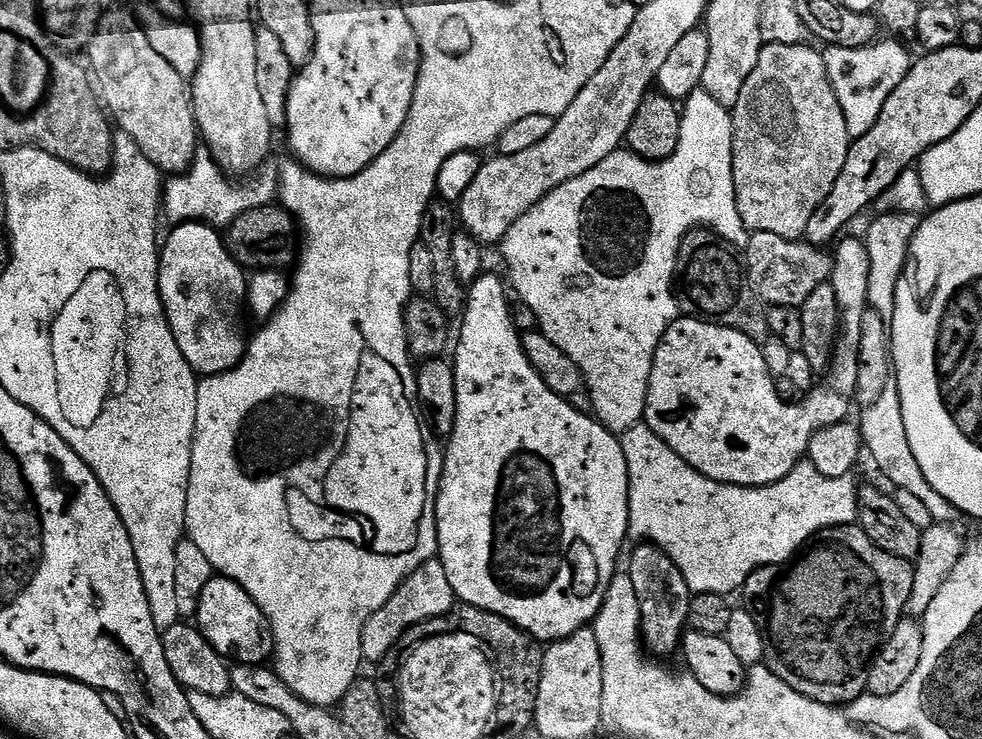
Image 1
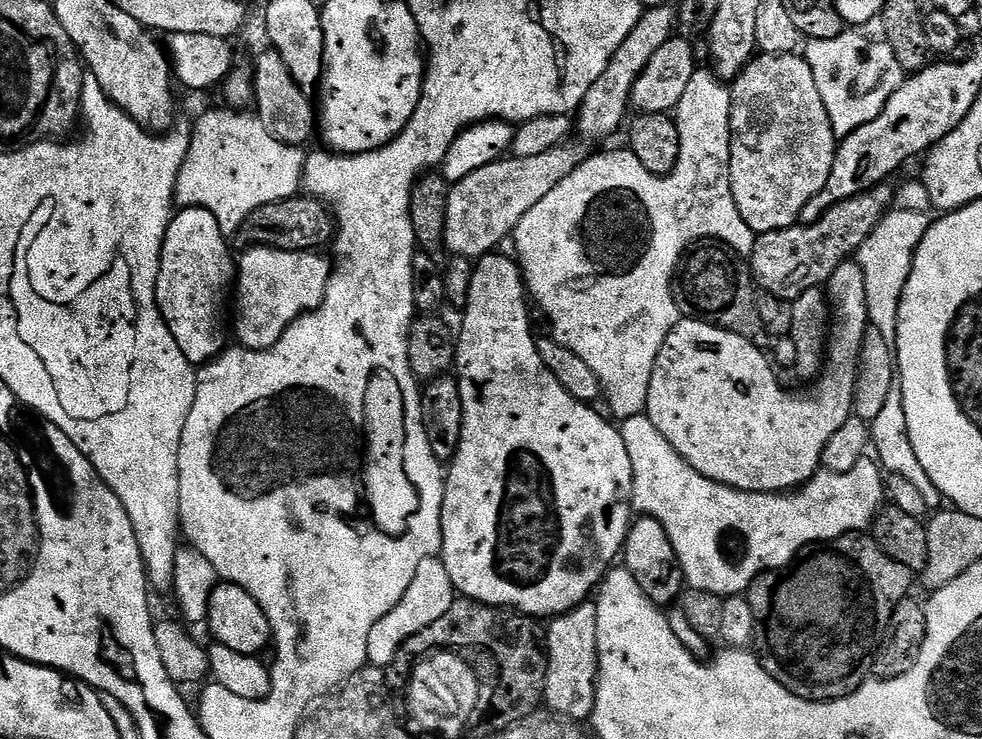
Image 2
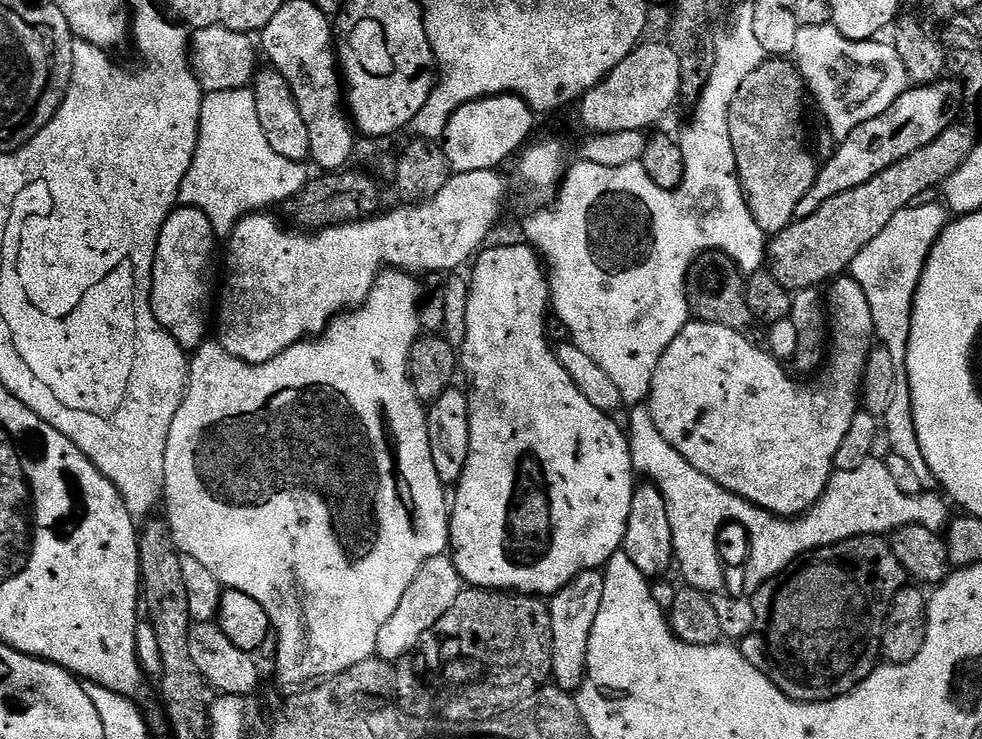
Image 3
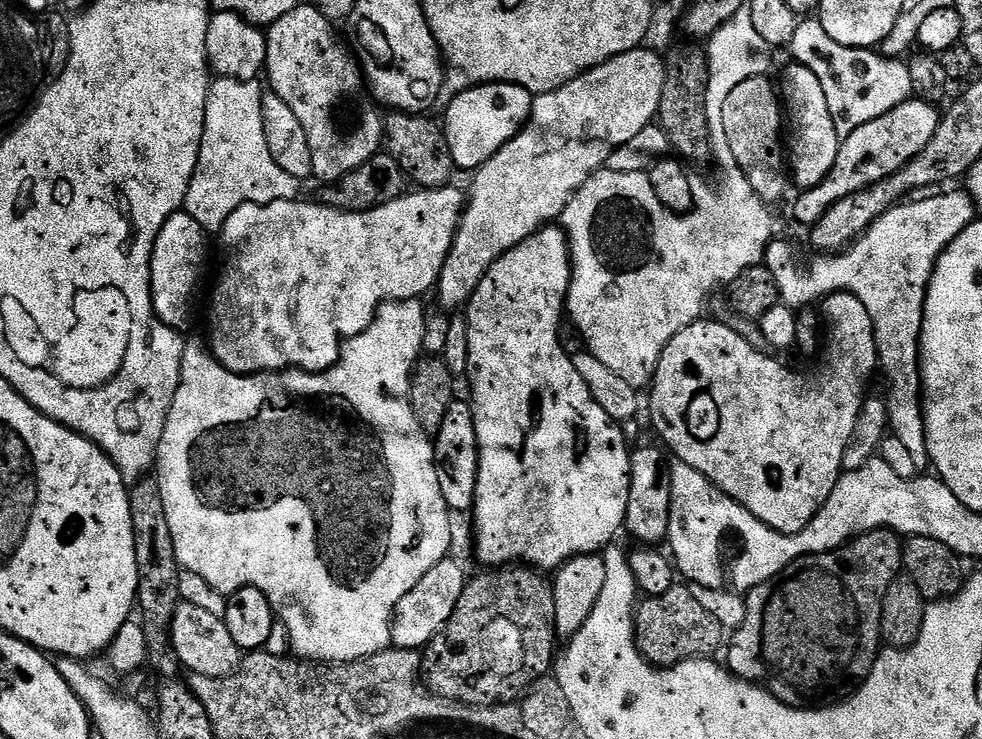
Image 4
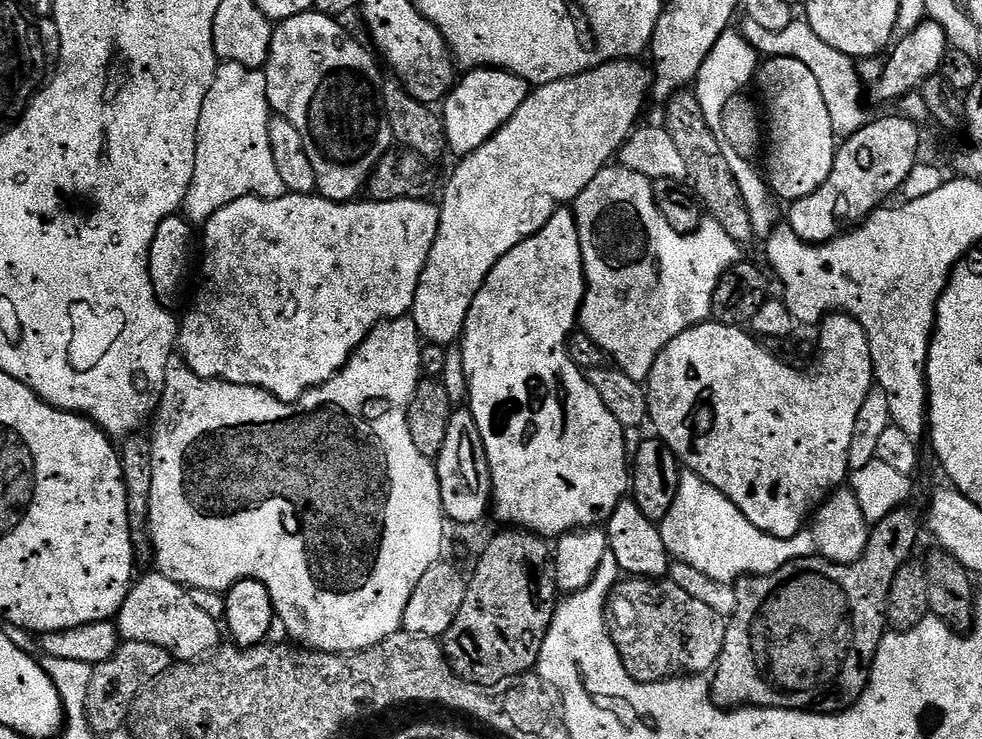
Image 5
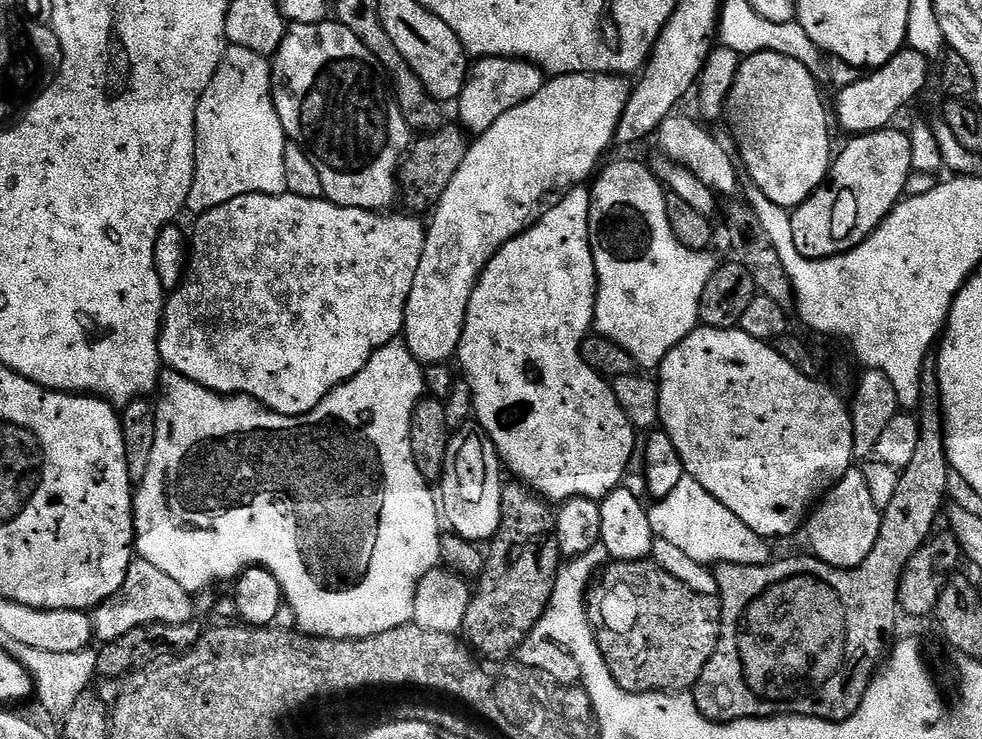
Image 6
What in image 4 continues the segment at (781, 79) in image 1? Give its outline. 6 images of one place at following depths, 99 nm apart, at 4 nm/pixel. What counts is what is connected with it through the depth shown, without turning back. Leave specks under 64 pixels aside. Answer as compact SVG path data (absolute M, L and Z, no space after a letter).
M767 75L746 78L730 90L726 102L722 102L722 122L726 129L726 142L734 150L734 162L746 174L754 194L762 198L765 204L776 203L790 189L790 168L786 163L786 112L782 107L782 96Z

